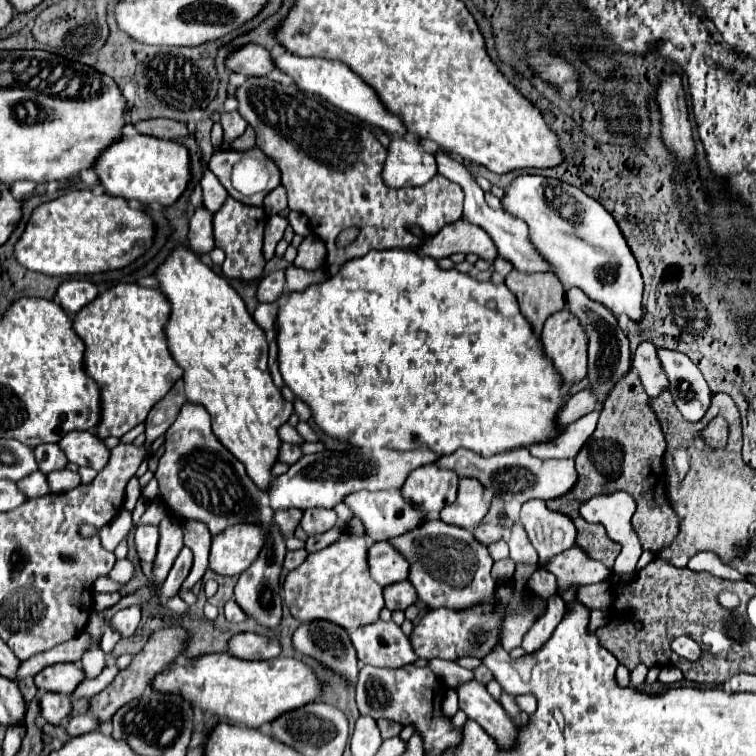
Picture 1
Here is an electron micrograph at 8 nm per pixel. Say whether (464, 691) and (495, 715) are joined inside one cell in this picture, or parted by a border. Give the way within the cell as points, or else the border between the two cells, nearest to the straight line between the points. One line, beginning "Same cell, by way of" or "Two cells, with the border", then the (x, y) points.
Same cell, by way of (487, 713)

